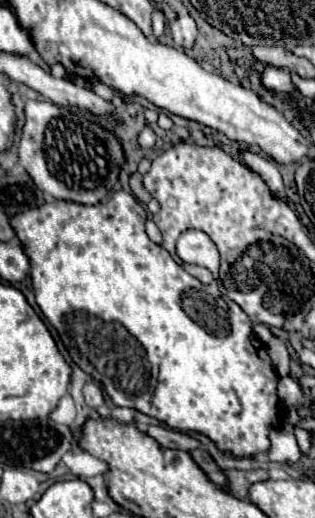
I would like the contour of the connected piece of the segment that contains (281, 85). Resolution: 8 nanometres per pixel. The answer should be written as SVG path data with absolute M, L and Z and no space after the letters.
M269 67L263 71L263 85L271 89L273 93L283 93L289 95L293 91L291 75L285 67Z

